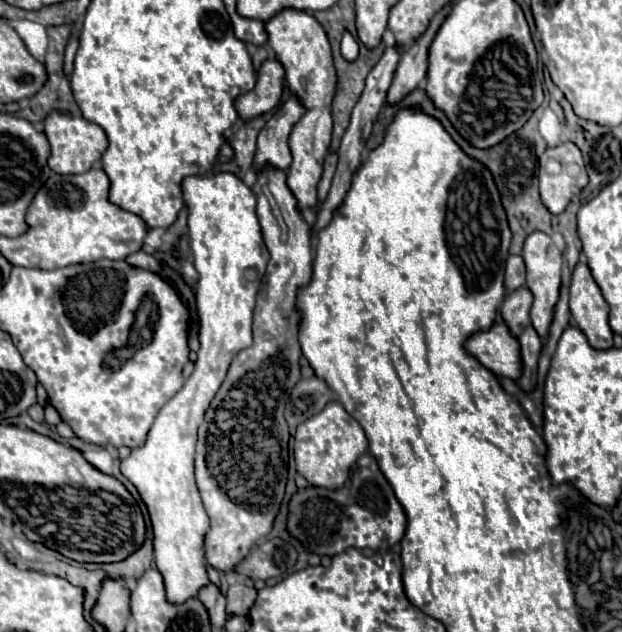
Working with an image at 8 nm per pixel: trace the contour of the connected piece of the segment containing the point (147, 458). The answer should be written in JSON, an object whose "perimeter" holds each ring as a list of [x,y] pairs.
{"perimeter":[[[218,172],[210,176],[186,176],[180,184],[188,208],[188,236],[198,270],[196,304],[200,316],[200,350],[192,376],[156,416],[148,440],[142,448],[122,460],[122,474],[138,488],[148,506],[154,528],[154,558],[164,578],[166,596],[180,604],[208,584],[204,536],[208,514],[202,506],[194,482],[196,430],[204,420],[206,408],[226,378],[232,358],[252,346],[252,310],[256,292],[268,264],[268,250],[256,216],[254,192],[234,174]]]}

